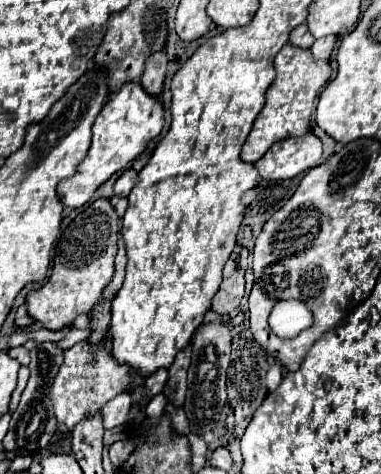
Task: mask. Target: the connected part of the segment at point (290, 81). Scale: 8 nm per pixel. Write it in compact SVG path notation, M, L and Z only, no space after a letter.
M285 44L275 56L275 72L277 76L267 90L267 102L255 118L255 124L241 150L241 160L249 164L255 164L271 148L271 144L289 136L301 136L309 130L315 96L327 84L331 76L331 66L325 60L315 60L309 50Z

